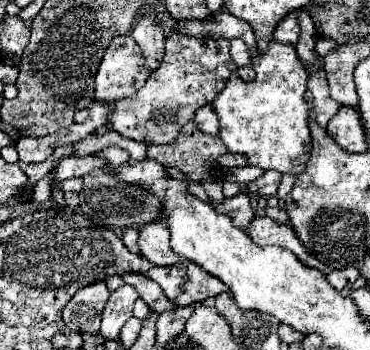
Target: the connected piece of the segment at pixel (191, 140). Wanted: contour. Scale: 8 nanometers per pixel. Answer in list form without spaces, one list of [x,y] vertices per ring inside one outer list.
[[[194,121],[186,123],[186,127],[182,127],[182,131],[178,133],[178,139],[174,139],[174,143],[170,143],[170,145],[148,145],[148,157],[150,159],[162,163],[164,167],[170,167],[170,169],[184,173],[194,183],[200,183],[206,177],[218,175],[220,173],[218,159],[226,153],[228,151],[226,151],[226,145],[222,143],[222,139],[218,139],[218,135],[206,135],[206,133],[198,131]]]

